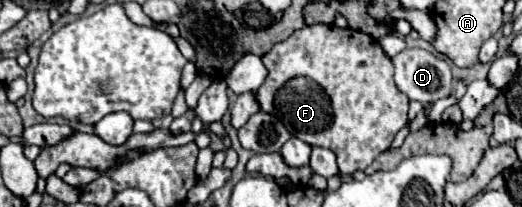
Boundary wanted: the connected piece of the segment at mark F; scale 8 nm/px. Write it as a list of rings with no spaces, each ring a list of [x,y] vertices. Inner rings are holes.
[[[306,25],[264,53],[262,63],[268,69],[268,77],[260,89],[254,91],[254,95],[258,95],[260,111],[278,117],[292,137],[336,153],[338,169],[344,175],[364,171],[390,147],[394,135],[408,123],[408,99],[394,87],[392,59],[374,37],[362,31],[340,29],[336,25]]]

